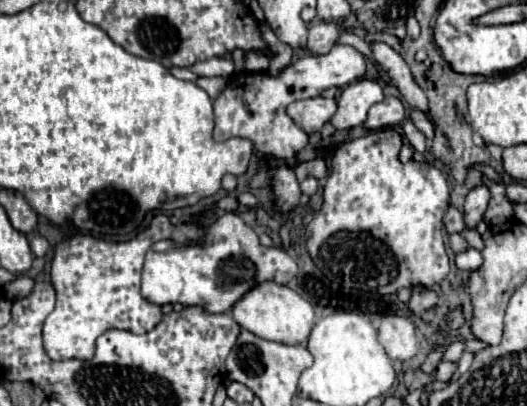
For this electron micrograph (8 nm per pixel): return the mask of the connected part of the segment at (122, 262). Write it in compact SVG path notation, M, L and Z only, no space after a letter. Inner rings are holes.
M159 214L151 220L151 226L139 232L131 242L117 244L77 234L57 244L51 262L51 282L57 292L57 304L43 326L43 346L49 358L91 360L95 338L109 328L121 328L133 334L149 332L161 320L161 308L147 302L139 292L145 252L165 238L189 244L201 234L203 228L199 226L173 226L165 214Z

